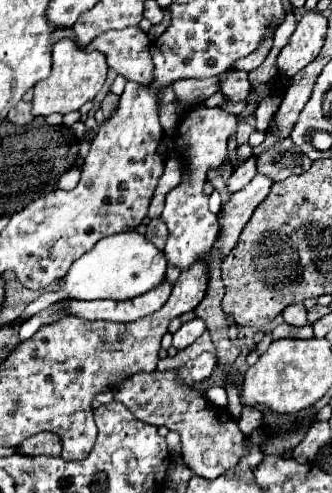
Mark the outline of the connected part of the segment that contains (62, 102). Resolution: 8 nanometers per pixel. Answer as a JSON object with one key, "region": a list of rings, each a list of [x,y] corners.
{"region":[[[61,39],[53,47],[53,71],[51,75],[35,85],[33,97],[33,115],[51,115],[51,113],[71,113],[77,111],[85,101],[93,99],[99,89],[103,87],[107,77],[107,63],[105,55],[99,51],[83,51],[75,45],[73,39]]]}

